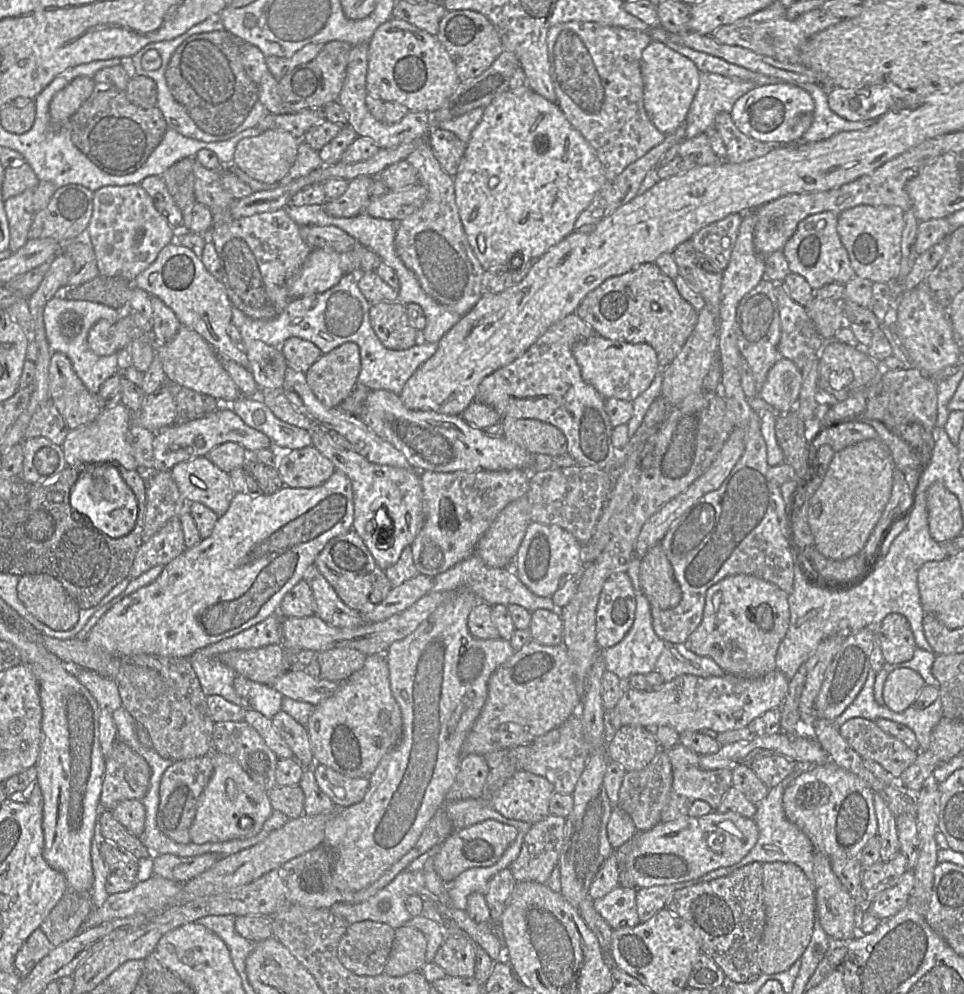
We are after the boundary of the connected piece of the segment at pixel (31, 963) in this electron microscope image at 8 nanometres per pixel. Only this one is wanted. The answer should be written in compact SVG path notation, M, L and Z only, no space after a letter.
M38 927L24 941L14 959L15 971L20 977L27 976L55 946Z

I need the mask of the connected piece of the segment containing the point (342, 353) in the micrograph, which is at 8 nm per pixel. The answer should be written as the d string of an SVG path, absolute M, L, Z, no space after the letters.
M347 342L321 355L305 373L312 392L329 408L339 408L353 391L361 368L356 343Z

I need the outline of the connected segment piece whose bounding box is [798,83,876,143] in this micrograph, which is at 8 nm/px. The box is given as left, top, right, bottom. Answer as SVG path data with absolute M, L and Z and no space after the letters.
M817 83L798 85L812 97L814 102L813 121L802 140L807 143L825 140L839 132L859 131L871 126L876 120L849 121L835 114L828 105L828 90Z

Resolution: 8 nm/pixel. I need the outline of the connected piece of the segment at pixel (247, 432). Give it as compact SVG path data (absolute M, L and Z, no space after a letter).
M221 406L202 418L179 421L155 433L153 441L153 469L157 471L171 470L178 463L196 457L206 457L216 446L225 442L240 444L249 454L261 449L272 448L272 442L264 433L245 424L229 406Z

